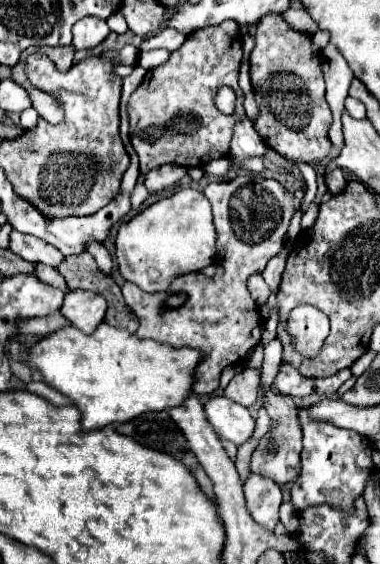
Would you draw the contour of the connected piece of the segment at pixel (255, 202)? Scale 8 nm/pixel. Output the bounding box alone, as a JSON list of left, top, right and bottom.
[123,176,295,396]

